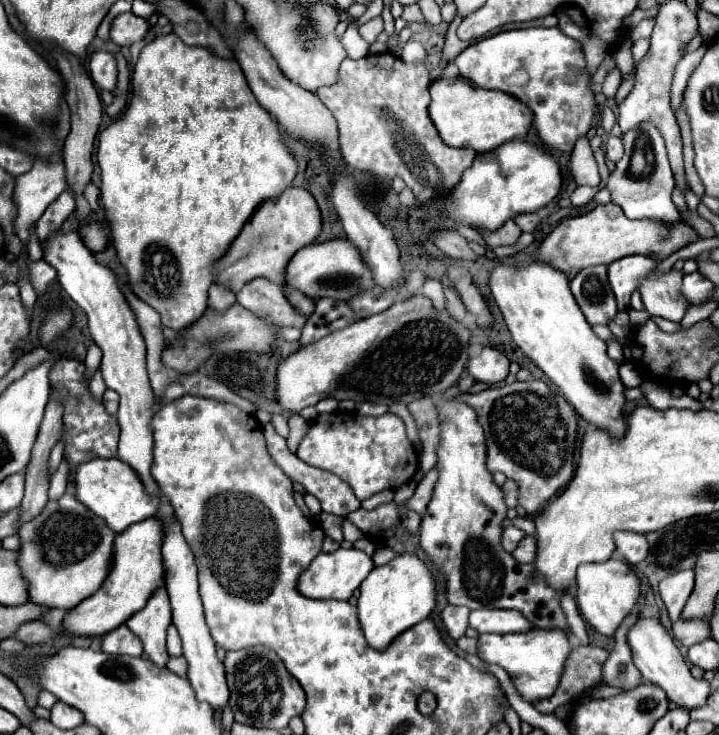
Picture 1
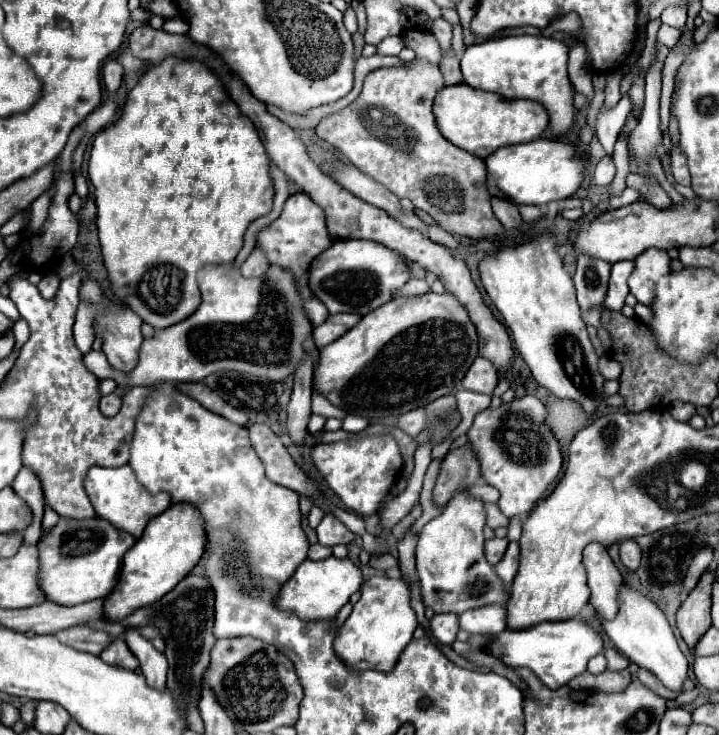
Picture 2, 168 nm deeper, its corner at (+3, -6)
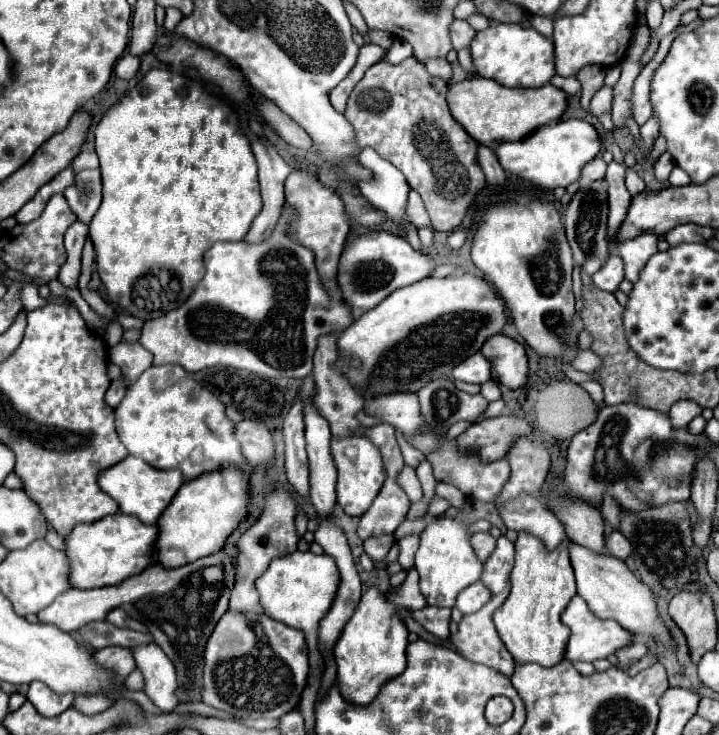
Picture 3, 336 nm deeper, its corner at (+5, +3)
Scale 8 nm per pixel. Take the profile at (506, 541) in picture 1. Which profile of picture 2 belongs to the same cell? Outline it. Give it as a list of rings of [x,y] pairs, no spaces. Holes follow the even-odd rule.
[[[497,537],[485,541],[485,557],[487,557],[487,561],[491,565],[495,565],[495,563],[501,561],[501,557],[503,557],[503,553],[507,549],[507,543],[509,543],[507,539],[497,539]]]

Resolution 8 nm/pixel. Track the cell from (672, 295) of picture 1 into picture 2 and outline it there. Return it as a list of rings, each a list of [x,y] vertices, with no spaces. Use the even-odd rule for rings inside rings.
[[[655,247],[643,251],[639,257],[633,259],[635,269],[629,277],[629,289],[637,297],[639,303],[651,305],[655,293],[655,279],[667,275],[669,269],[669,255],[667,251],[659,251]]]

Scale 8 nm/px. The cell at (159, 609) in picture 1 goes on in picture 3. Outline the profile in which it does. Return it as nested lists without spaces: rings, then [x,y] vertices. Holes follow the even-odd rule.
[[[155,642],[135,646],[133,656],[137,668],[143,672],[145,678],[145,694],[157,708],[161,708],[163,712],[171,712],[177,706],[177,698],[173,696],[177,678],[171,660],[165,656],[165,652],[161,652],[161,648],[157,648]]]

